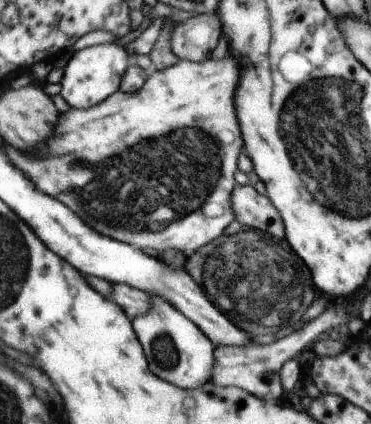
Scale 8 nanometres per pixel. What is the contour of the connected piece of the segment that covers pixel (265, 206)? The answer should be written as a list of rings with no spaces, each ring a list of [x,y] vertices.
[[[238,185],[233,188],[230,208],[234,219],[242,228],[267,232],[276,239],[283,238],[284,229],[278,211],[270,199],[260,196],[252,185]]]

